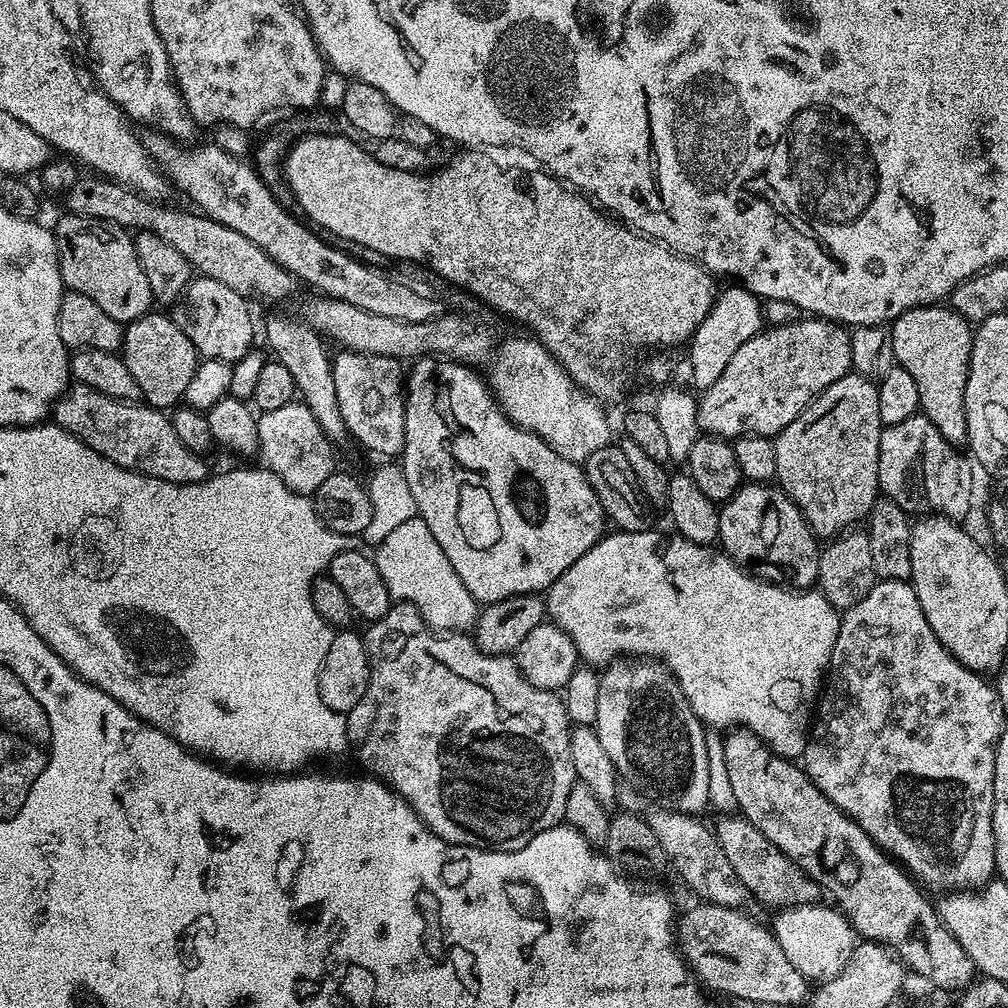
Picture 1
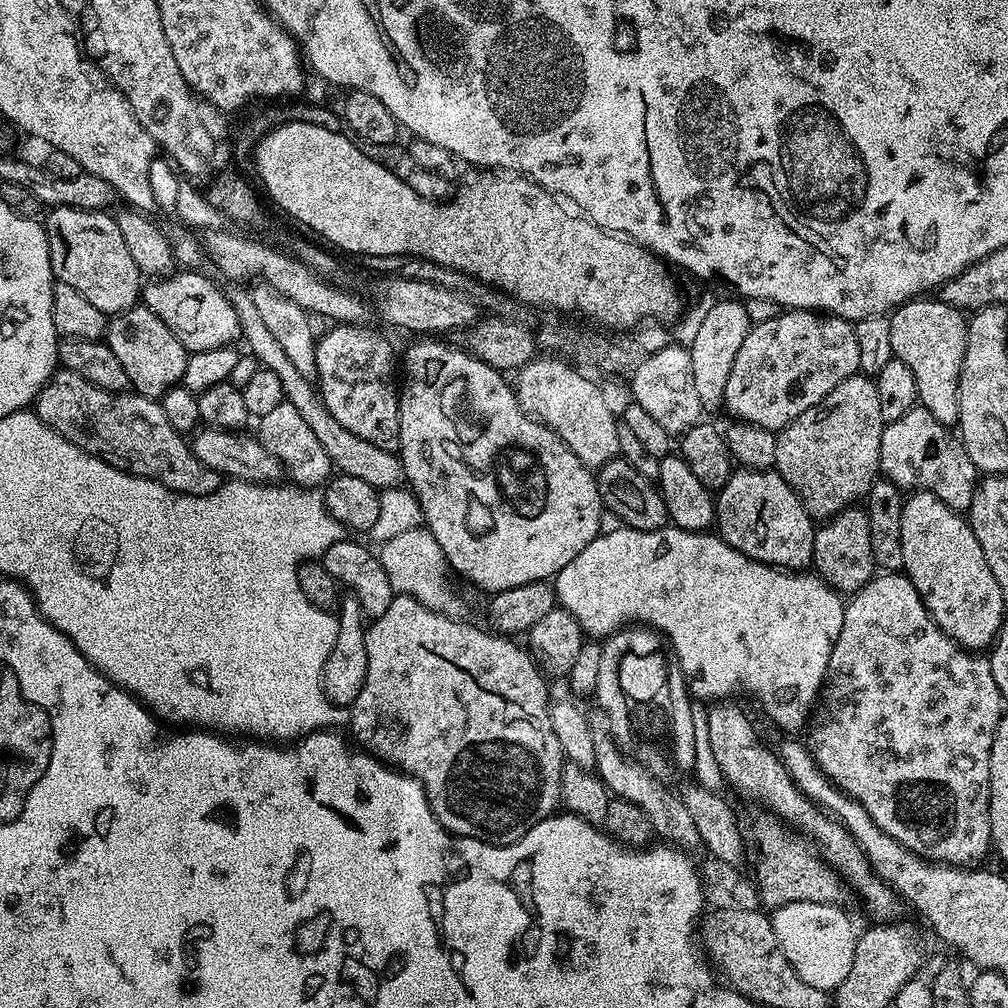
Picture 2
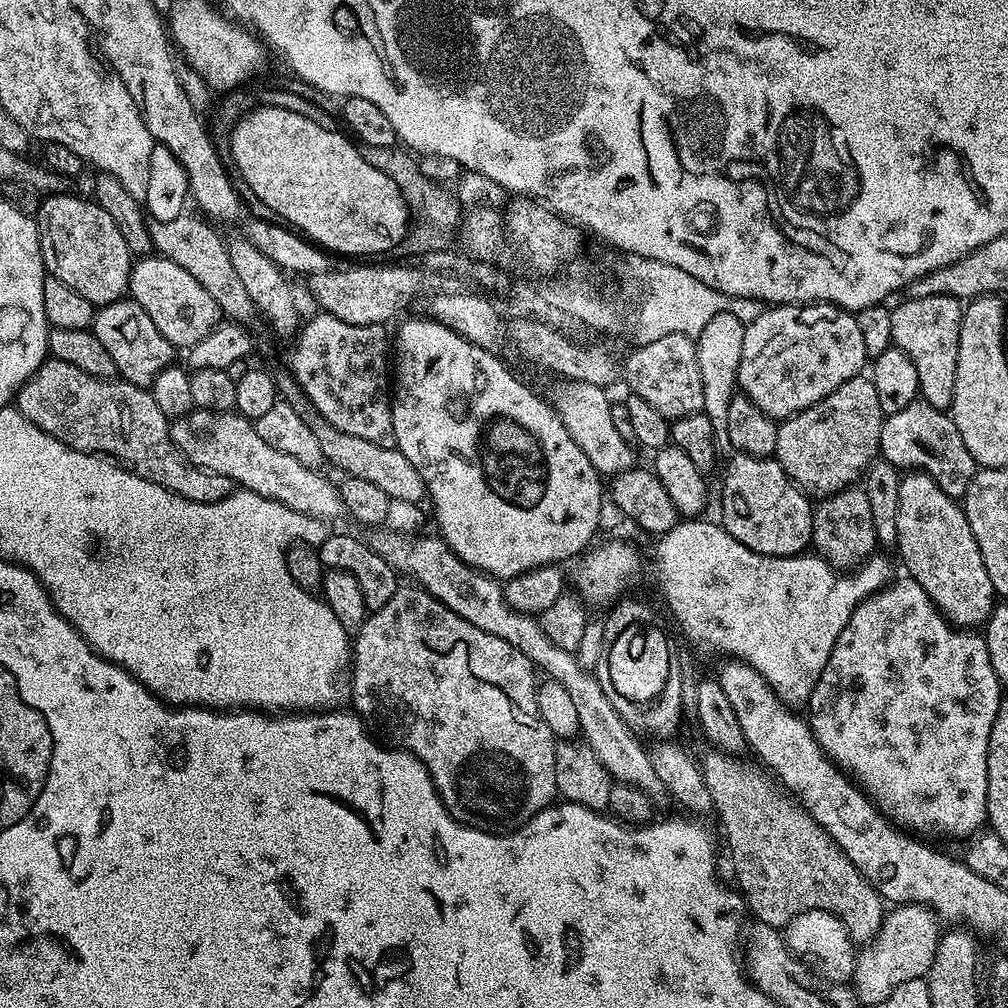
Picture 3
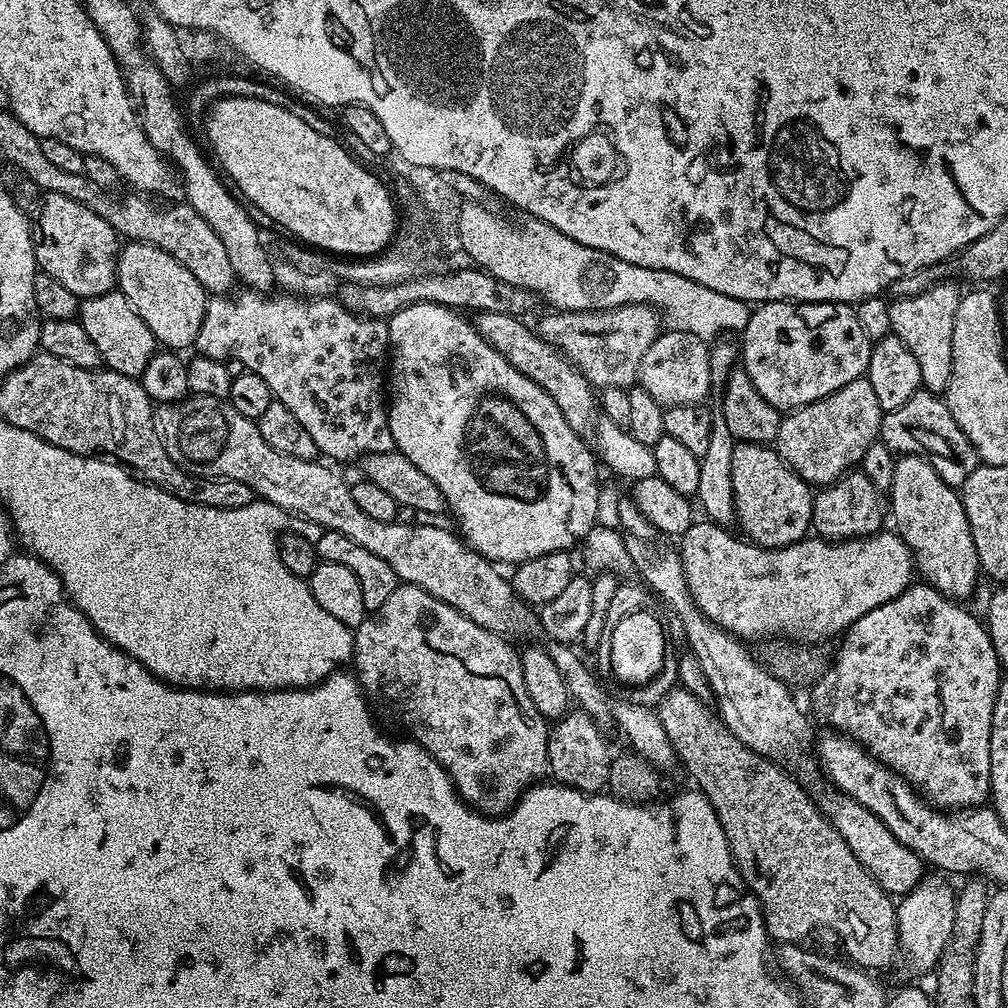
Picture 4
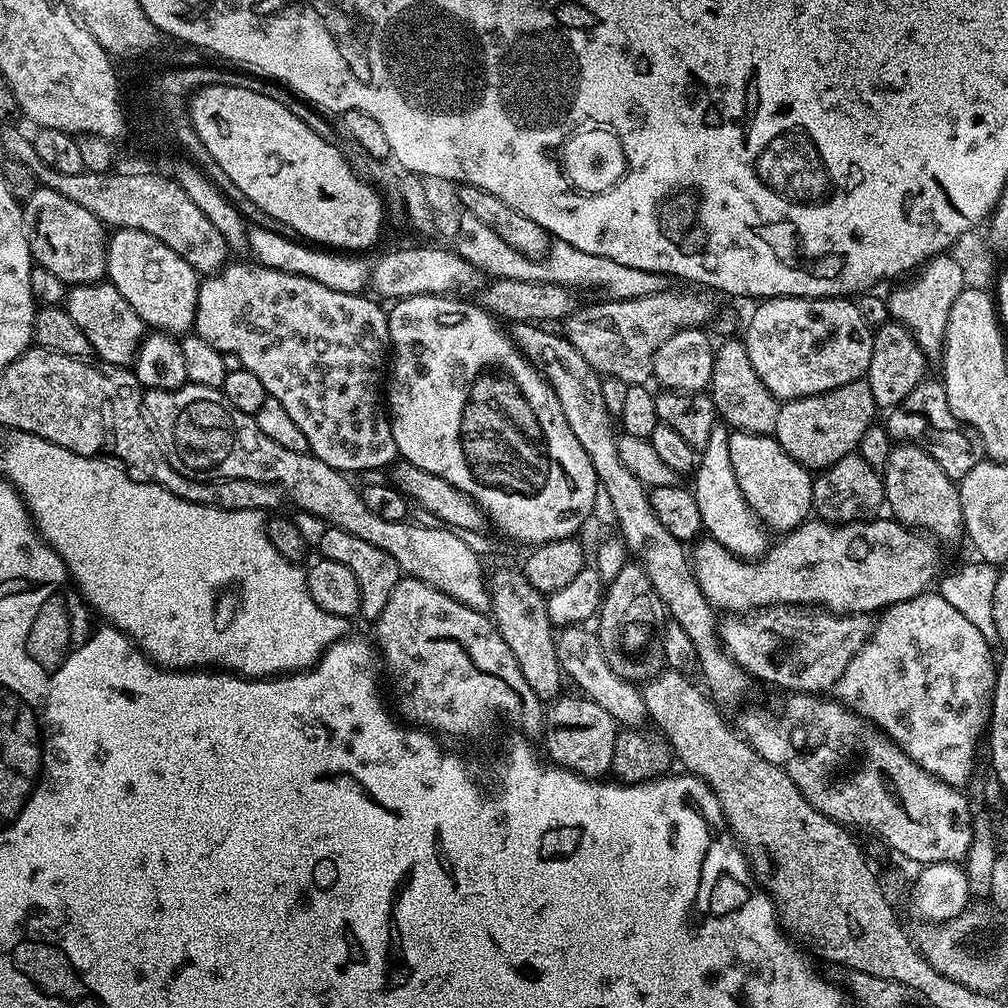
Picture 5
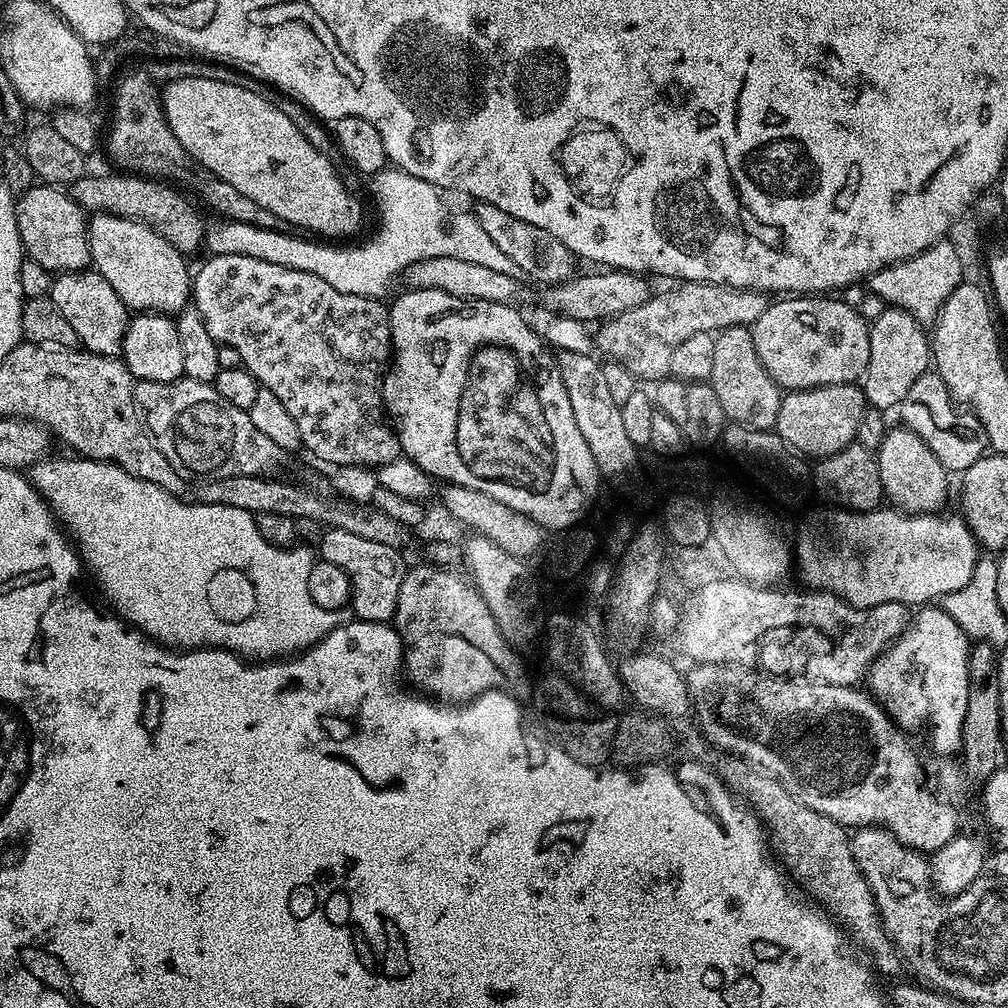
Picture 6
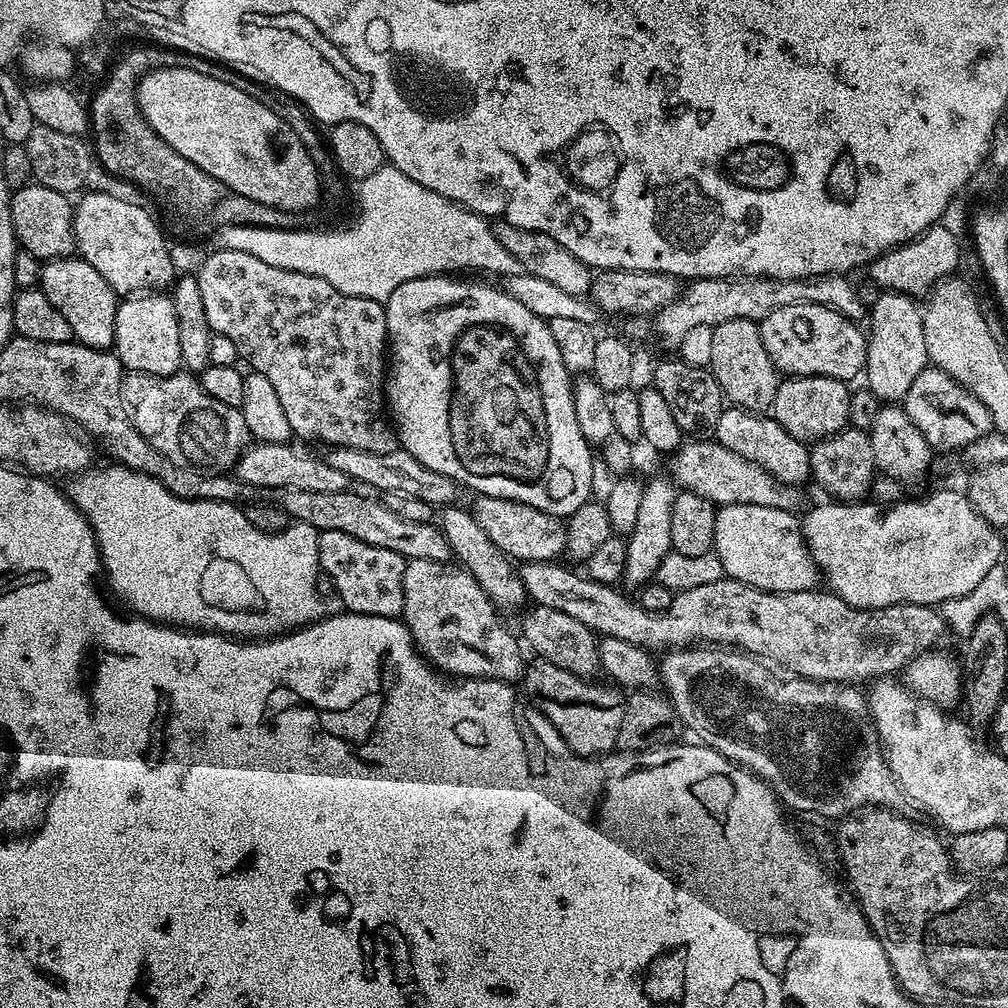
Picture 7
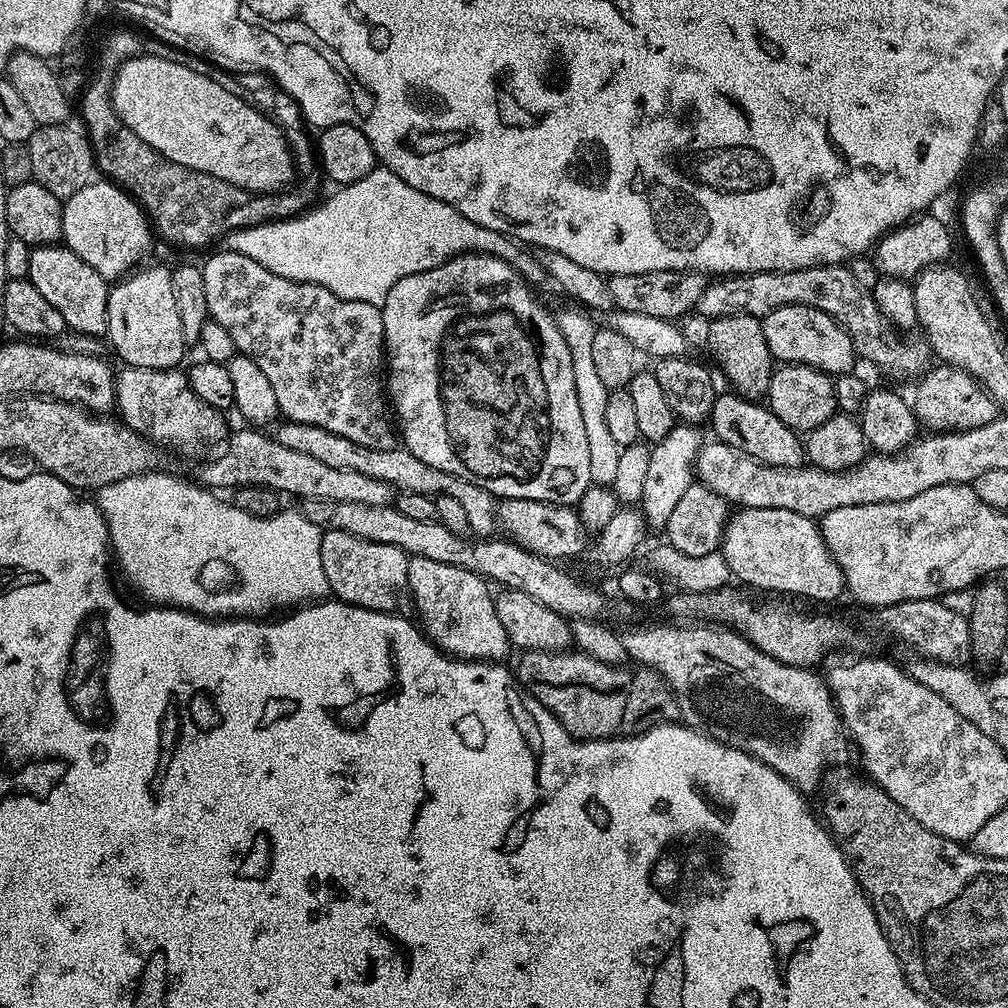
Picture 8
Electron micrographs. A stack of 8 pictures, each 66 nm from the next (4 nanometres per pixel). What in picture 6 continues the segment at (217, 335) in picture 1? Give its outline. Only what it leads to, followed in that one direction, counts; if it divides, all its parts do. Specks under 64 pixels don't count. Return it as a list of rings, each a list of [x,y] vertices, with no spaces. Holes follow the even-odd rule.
[[[101,212],[88,220],[88,241],[91,267],[114,286],[114,294],[118,294],[133,313],[179,314],[189,307],[192,276],[184,261],[187,260],[185,253],[170,246],[170,242],[150,226],[140,220]]]

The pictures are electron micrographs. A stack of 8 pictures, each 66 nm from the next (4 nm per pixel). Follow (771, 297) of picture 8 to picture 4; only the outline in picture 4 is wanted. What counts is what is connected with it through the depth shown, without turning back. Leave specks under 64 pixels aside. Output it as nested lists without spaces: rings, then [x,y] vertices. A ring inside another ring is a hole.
[[[627,304],[593,312],[552,310],[549,313],[538,325],[540,337],[575,364],[596,390],[633,387],[640,375],[646,350],[650,350],[662,331],[661,313],[651,304]]]

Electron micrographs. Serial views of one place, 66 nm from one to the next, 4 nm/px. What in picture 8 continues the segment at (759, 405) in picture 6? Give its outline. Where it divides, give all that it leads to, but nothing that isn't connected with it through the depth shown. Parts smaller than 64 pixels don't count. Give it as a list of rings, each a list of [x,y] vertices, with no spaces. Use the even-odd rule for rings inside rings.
[[[718,316],[712,320],[707,347],[716,351],[716,360],[724,370],[737,396],[759,401],[767,397],[774,361],[770,346],[766,346],[764,325],[759,316]]]

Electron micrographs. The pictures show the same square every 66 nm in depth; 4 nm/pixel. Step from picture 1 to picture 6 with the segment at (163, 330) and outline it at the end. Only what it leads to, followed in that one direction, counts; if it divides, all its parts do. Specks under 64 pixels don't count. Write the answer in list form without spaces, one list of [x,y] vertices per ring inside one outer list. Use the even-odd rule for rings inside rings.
[[[95,270],[61,272],[52,281],[50,299],[54,306],[58,306],[58,310],[62,310],[66,322],[70,322],[74,334],[78,334],[80,344],[87,351],[115,357],[123,353],[130,310],[122,302],[122,298],[114,294],[114,286],[110,286],[110,282],[102,278],[102,274]]]

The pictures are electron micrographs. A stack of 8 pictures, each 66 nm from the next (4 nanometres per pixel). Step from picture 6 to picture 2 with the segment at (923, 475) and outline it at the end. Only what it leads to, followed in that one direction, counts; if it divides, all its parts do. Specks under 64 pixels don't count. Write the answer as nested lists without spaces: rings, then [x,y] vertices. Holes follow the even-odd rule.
[[[916,490],[904,501],[901,538],[903,571],[918,590],[930,618],[955,644],[969,650],[987,649],[1006,622],[1006,606],[967,519],[946,506],[942,498]]]

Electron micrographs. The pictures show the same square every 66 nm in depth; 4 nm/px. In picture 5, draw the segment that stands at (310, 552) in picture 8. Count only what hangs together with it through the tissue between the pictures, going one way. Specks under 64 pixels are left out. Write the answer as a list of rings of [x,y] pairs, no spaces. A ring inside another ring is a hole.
[[[20,434],[15,437],[16,445],[12,448],[12,476],[10,482],[24,499],[28,514],[40,533],[41,540],[51,546],[62,558],[68,568],[68,575],[74,581],[74,588],[80,592],[89,609],[97,617],[125,632],[129,640],[144,653],[148,659],[159,664],[161,668],[173,670],[227,670],[237,676],[249,678],[267,678],[289,672],[302,672],[319,662],[326,649],[349,635],[350,620],[327,613],[315,605],[307,592],[305,569],[300,564],[292,564],[270,542],[266,531],[265,513],[258,510],[226,510],[211,504],[186,502],[170,490],[157,484],[143,484],[130,478],[119,463],[98,456],[79,456],[62,446],[37,436]]]

